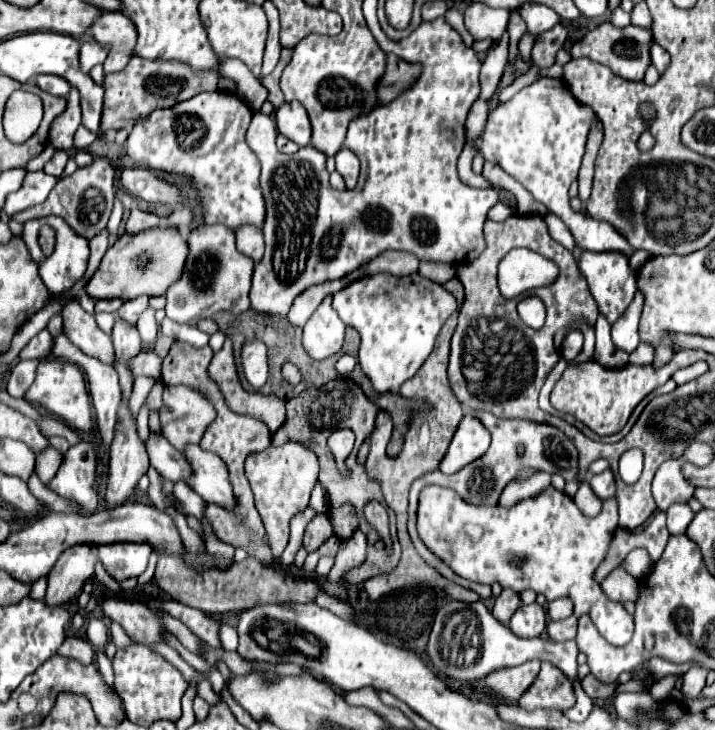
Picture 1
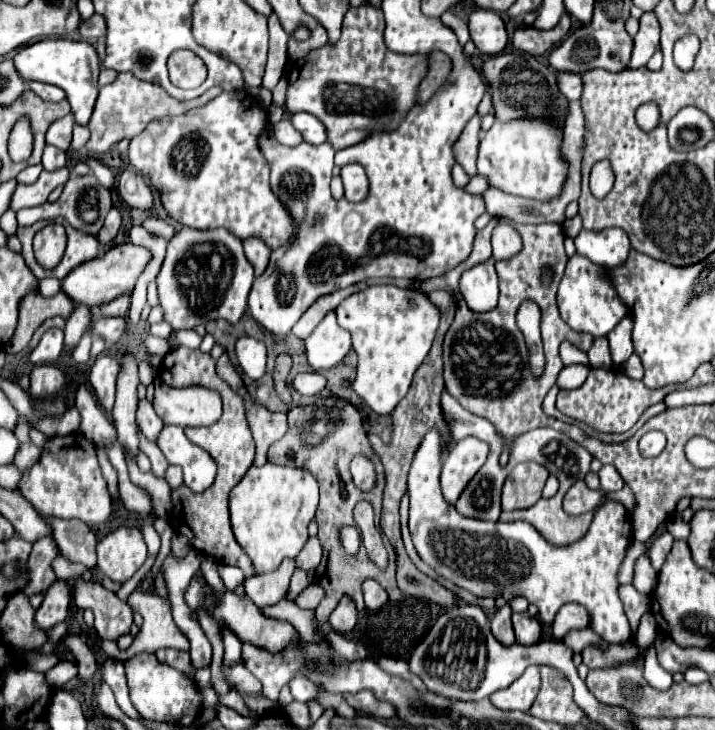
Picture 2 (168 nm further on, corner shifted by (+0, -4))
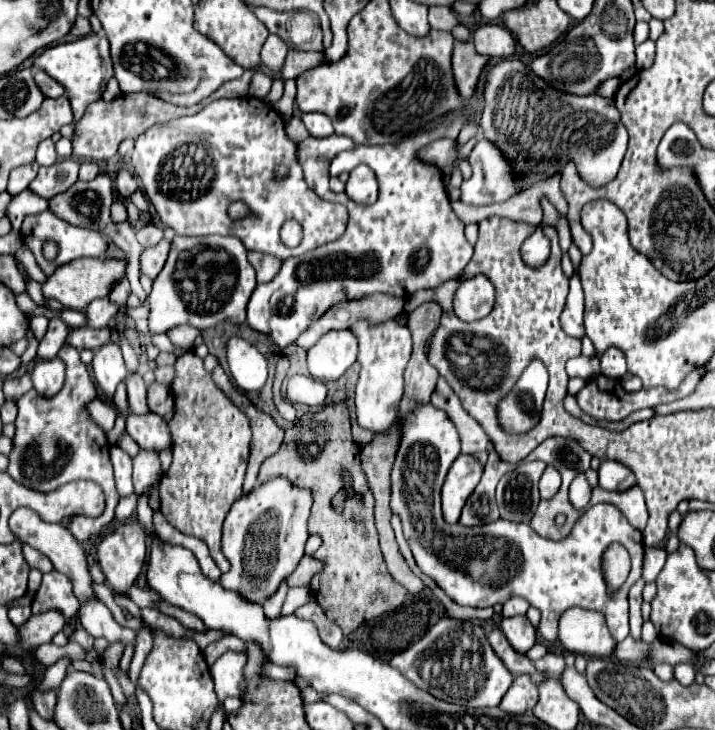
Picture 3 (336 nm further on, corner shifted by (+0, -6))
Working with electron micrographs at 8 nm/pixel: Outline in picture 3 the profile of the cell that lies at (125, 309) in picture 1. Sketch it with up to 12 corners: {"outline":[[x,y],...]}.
{"outline":[[77,327],[67,339],[73,347],[99,349],[111,341],[107,327]]}

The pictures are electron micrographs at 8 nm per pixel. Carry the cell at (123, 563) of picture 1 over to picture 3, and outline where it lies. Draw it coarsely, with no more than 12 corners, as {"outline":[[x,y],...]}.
{"outline":[[136,519],[116,522],[97,559],[109,587],[129,595],[147,555]]}

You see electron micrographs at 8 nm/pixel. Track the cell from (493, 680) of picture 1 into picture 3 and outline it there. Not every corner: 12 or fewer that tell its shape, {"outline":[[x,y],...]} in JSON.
{"outline":[[529,675],[515,677],[499,707],[525,713],[537,705],[539,693]]}

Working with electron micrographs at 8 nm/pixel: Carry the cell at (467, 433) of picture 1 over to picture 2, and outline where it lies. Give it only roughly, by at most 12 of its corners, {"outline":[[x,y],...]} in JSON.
{"outline":[[475,437],[455,443],[443,461],[441,489],[455,505],[483,467],[489,447]]}

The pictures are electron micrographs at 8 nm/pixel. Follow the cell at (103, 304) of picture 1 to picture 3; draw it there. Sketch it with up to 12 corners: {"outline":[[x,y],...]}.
{"outline":[[123,279],[109,293],[111,303],[125,307],[131,295],[129,281]]}

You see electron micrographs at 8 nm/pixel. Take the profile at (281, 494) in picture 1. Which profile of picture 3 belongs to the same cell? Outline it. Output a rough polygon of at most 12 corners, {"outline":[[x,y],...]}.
{"outline":[[281,475],[223,523],[221,585],[263,603],[305,553],[313,493]]}

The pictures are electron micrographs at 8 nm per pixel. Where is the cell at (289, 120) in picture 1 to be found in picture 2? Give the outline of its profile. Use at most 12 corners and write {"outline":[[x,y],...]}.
{"outline":[[295,113],[293,127],[313,145],[327,141],[315,115]]}

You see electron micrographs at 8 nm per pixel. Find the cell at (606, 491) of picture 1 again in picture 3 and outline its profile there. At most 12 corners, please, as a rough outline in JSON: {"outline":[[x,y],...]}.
{"outline":[[603,461],[599,485],[607,491],[625,491],[635,475],[617,461]]}

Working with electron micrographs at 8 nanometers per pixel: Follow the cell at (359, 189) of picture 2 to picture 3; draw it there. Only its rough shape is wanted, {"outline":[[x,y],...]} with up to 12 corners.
{"outline":[[367,165],[349,173],[345,193],[359,205],[377,201],[377,179]]}

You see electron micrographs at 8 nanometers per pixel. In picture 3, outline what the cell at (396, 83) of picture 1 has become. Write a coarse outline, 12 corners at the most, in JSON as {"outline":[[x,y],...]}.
{"outline":[[455,41],[453,79],[459,95],[469,99],[483,65],[473,43]]}

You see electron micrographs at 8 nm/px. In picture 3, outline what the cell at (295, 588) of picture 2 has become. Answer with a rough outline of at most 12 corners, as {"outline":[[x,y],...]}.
{"outline":[[291,587],[283,603],[283,615],[309,603],[309,587]]}

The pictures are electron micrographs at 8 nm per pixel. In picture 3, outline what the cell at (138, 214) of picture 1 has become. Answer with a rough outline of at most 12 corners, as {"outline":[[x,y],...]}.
{"outline":[[169,241],[143,249],[139,271],[155,279],[165,265]]}

